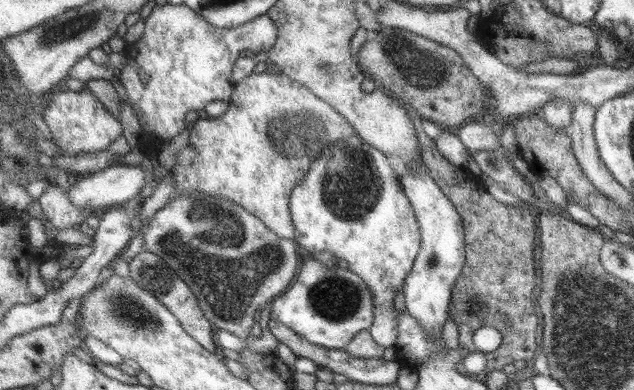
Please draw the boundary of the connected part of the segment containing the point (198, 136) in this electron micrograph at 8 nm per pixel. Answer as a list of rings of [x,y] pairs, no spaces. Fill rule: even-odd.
[[[262,68],[241,79],[229,100],[228,109],[222,116],[198,118],[189,128],[189,146],[197,151],[198,157],[189,167],[173,167],[171,172],[174,174],[176,188],[170,200],[184,195],[209,195],[227,199],[255,214],[277,236],[293,240],[296,228],[289,207],[290,192],[307,176],[313,162],[327,149],[325,145],[355,137],[356,131],[340,113],[308,87],[283,74],[268,74]]]

